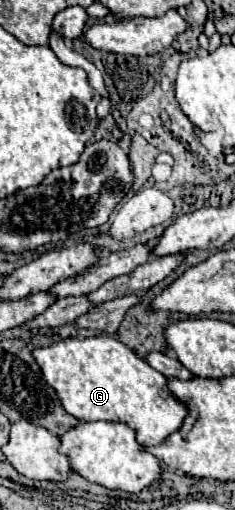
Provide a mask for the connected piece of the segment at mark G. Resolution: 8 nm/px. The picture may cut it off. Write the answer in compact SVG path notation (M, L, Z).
M112 337L64 339L34 351L44 379L56 389L64 409L80 421L120 421L136 431L142 445L160 445L188 417L188 407L172 395L168 379Z

